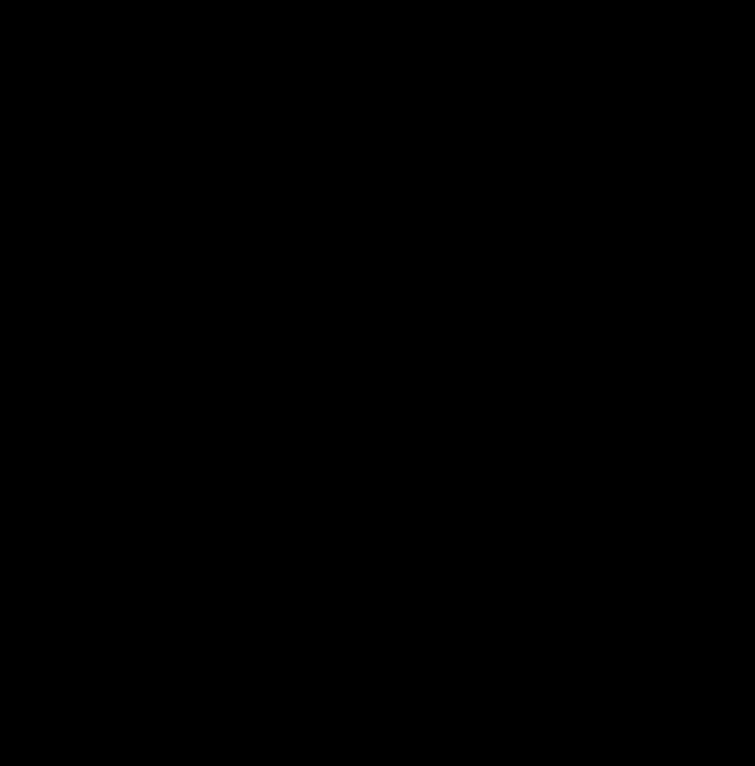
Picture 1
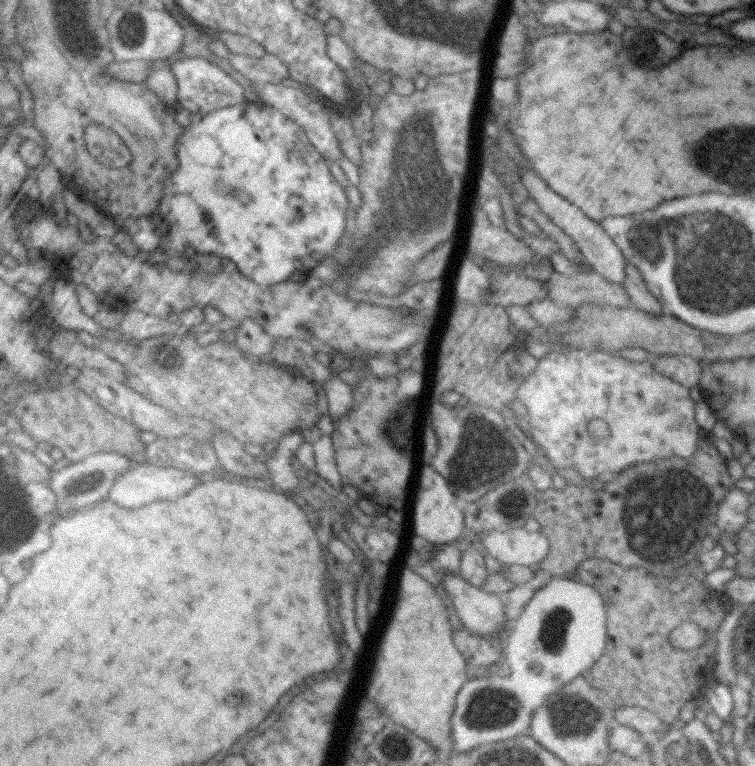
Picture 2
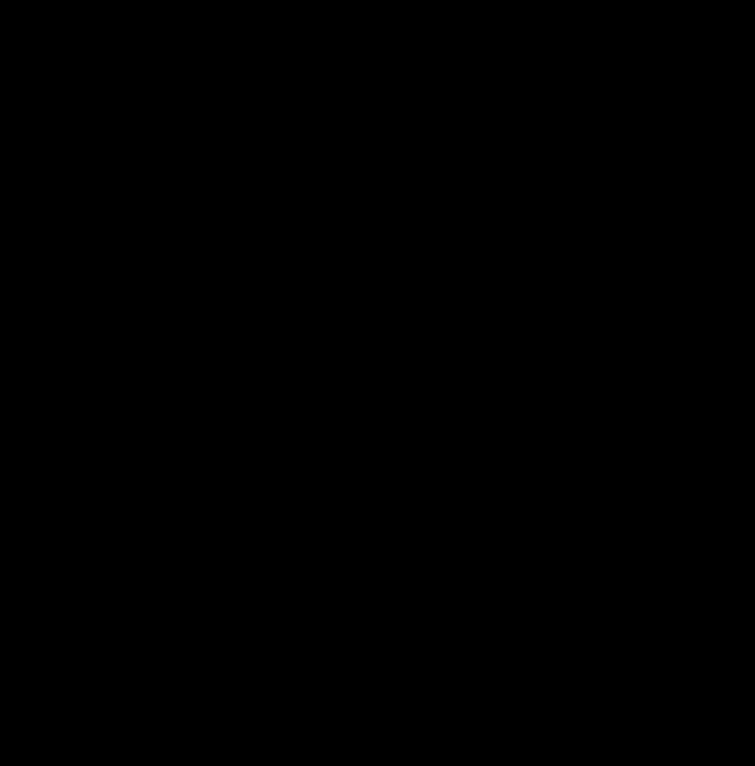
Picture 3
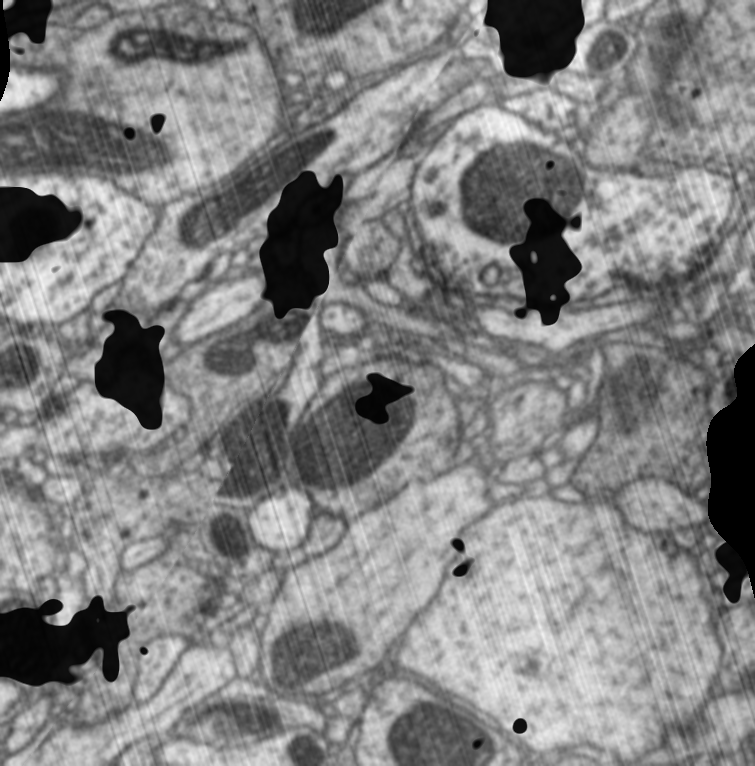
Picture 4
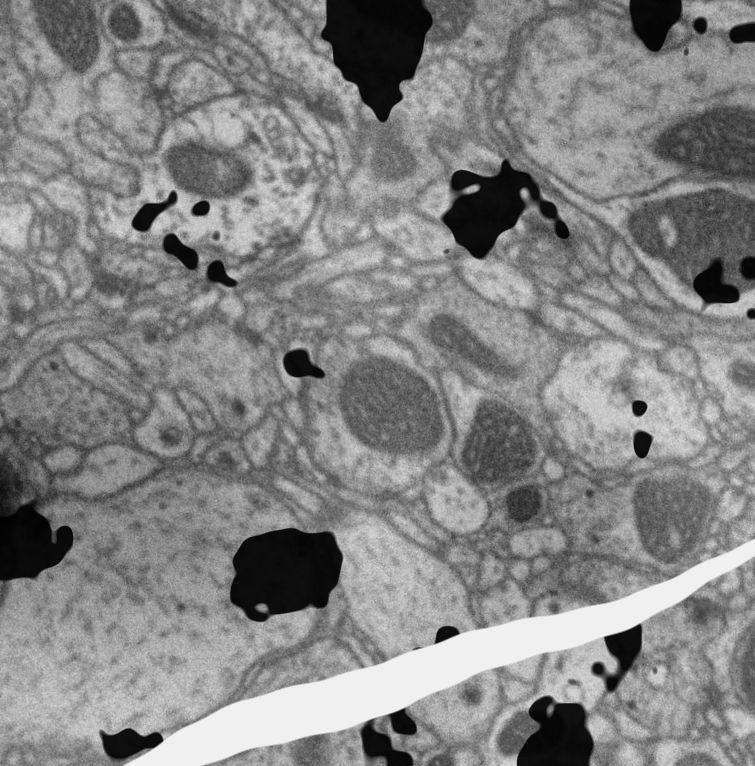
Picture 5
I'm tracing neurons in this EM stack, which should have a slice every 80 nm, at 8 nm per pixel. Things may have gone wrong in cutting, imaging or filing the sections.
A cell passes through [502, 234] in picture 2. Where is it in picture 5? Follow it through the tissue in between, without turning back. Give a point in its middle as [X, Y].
[423, 240]

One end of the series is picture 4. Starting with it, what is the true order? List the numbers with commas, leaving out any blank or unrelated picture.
4, 5, 2

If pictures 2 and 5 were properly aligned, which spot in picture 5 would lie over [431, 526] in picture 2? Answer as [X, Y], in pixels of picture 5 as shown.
[447, 519]

